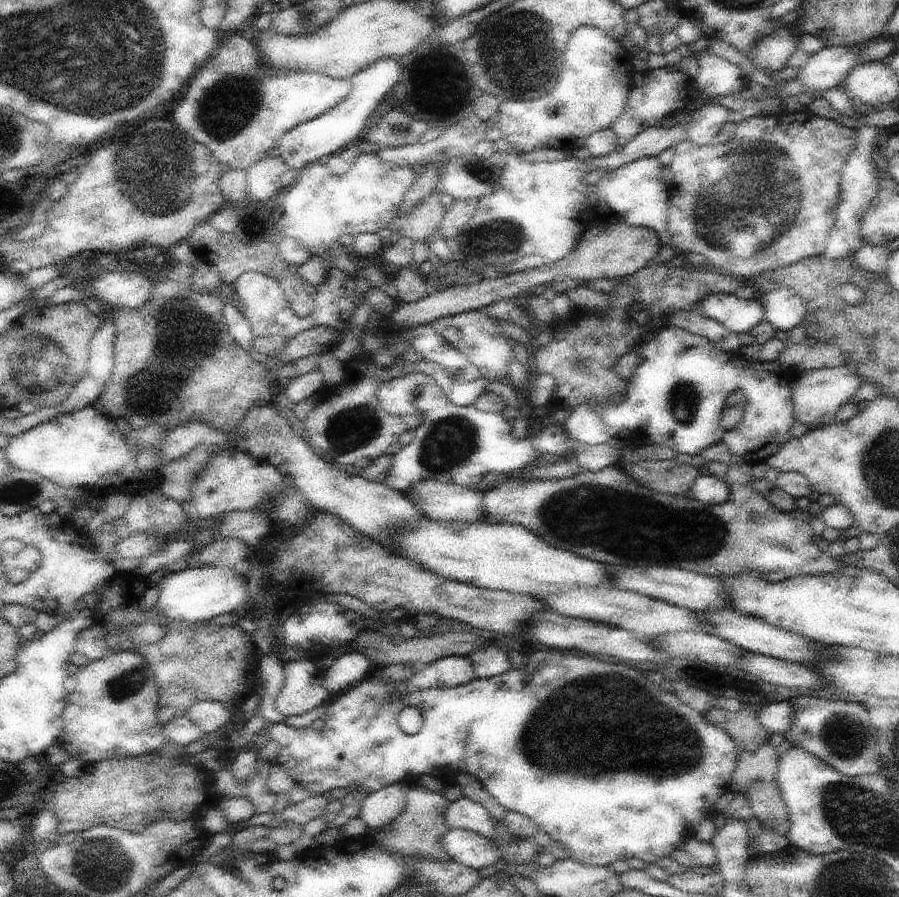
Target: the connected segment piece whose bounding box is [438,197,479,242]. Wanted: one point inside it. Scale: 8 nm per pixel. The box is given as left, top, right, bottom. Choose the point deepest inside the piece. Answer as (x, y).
(458, 215)

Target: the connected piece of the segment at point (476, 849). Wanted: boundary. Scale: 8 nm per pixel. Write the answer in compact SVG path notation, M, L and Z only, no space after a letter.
M450 829L442 837L442 846L450 859L477 871L501 858L496 842L468 829Z

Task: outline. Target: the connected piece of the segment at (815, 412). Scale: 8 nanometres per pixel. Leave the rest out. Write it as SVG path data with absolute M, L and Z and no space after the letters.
M840 365L834 368L802 371L790 382L795 419L805 424L809 430L822 428L835 422L835 416L841 406L850 402L858 388L862 385L855 368Z

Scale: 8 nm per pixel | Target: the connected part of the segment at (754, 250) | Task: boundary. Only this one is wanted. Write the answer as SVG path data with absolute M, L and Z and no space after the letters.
M803 105L786 107L777 115L758 115L757 117L743 118L737 124L734 136L723 145L695 145L688 141L675 144L675 155L670 165L674 177L674 186L669 190L669 223L668 230L672 237L672 248L677 254L686 255L697 252L708 258L708 267L716 267L725 274L730 274L738 279L748 282L754 275L771 271L778 267L797 263L802 257L822 255L828 250L831 235L830 230L836 222L836 207L840 202L841 174L851 152L856 148L858 131L847 128L834 120L822 118Z

